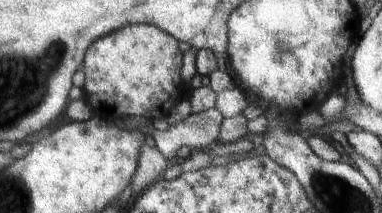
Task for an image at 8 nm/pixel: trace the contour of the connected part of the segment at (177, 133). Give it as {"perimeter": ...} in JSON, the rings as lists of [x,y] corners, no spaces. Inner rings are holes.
{"perimeter":[[[218,109],[204,114],[192,112],[187,119],[173,122],[164,131],[157,124],[153,138],[170,161],[178,161],[180,149],[185,146],[203,155],[208,144],[214,140],[218,142],[225,119]]]}

